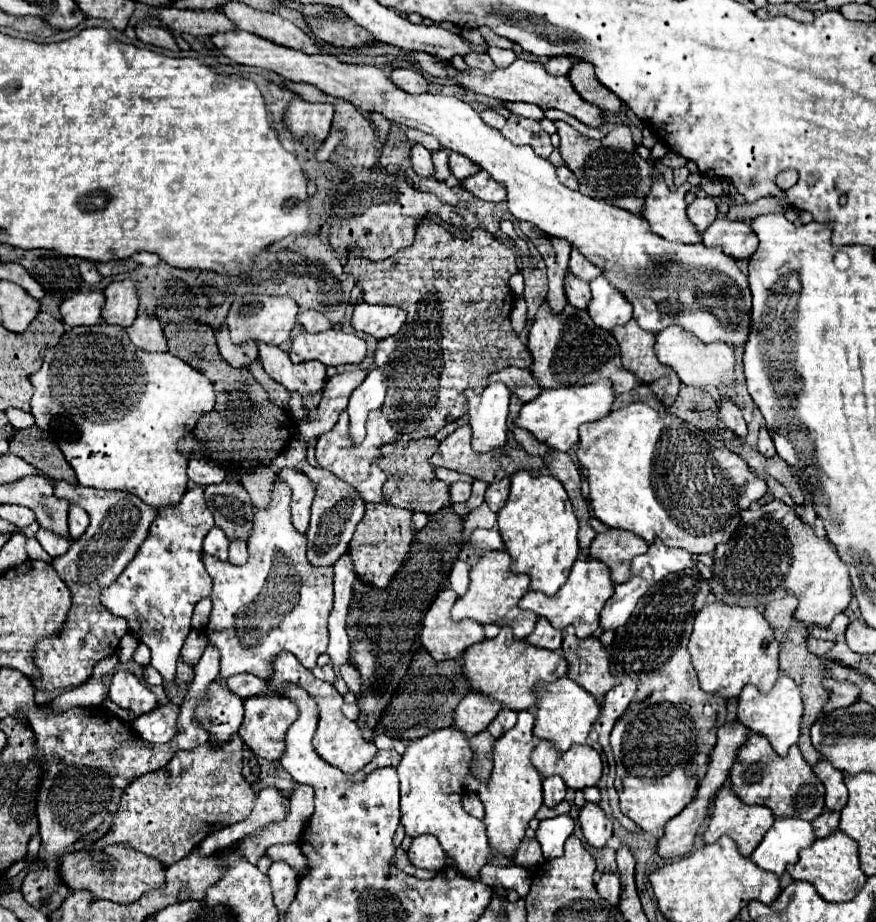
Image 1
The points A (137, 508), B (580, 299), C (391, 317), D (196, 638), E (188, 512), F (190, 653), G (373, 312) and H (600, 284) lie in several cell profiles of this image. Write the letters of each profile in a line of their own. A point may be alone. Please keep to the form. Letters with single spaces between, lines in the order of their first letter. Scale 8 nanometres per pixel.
A
B
C G
D F
E
H

